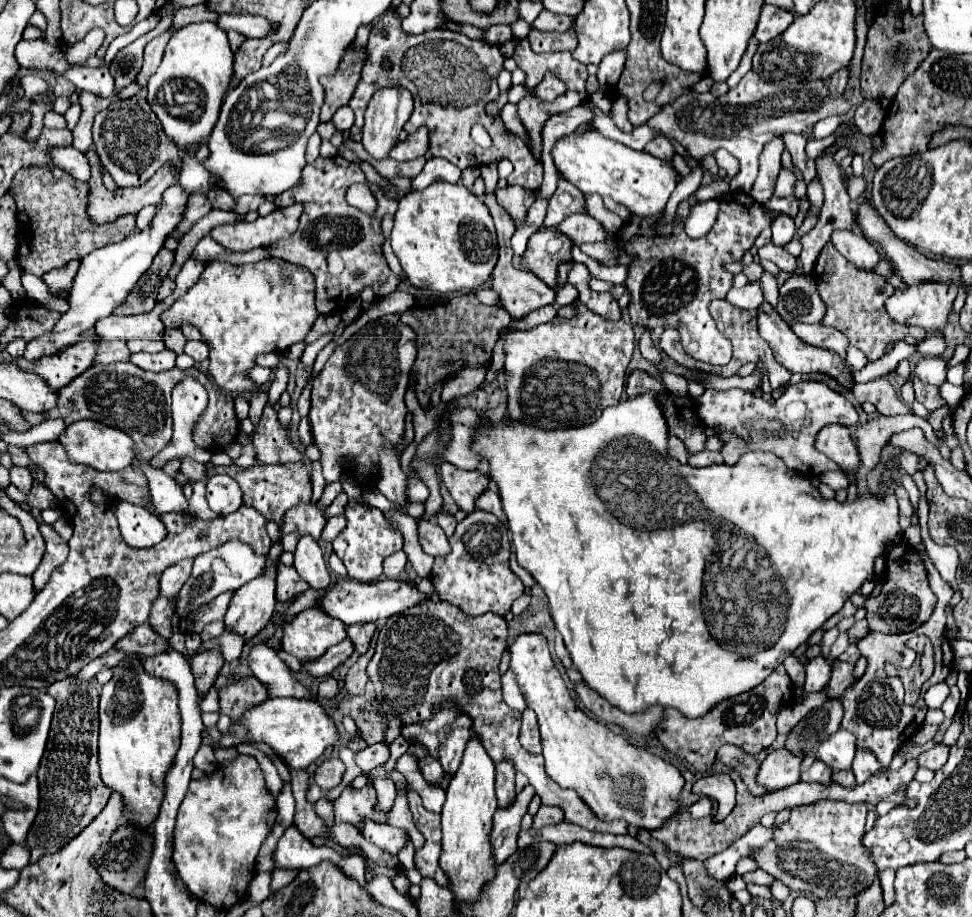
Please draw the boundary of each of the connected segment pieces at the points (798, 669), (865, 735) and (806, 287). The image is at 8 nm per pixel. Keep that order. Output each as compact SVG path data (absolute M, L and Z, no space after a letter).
M787 656L783 660L783 666L785 666L785 672L789 674L789 678L793 680L793 684L803 686L803 682L805 682L805 666L795 656Z
M869 632L865 638L861 638L857 642L857 648L859 648L861 656L867 658L867 670L851 688L847 688L847 692L843 696L845 714L843 714L841 728L855 734L857 748L873 750L875 756L879 758L879 762L889 766L893 754L905 742L909 742L913 738L913 734L919 730L919 726L923 726L927 706L925 706L923 696L917 700L917 704L907 706L903 702L903 684L901 684L901 680L891 678L891 676L885 674L883 664L889 658L889 650L891 650L891 636L889 634Z
M793 274L779 288L777 312L785 322L821 322L827 312L817 284L807 274Z

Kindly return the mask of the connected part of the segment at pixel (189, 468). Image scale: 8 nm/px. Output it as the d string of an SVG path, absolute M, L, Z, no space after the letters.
M181 458L181 472L189 478L189 480L199 480L205 476L205 464L199 464L191 458Z

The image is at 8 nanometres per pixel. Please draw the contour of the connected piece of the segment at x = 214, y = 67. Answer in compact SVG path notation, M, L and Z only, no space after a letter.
M195 22L177 30L163 54L163 60L151 80L147 82L147 102L163 124L163 130L169 138L175 140L181 152L181 172L179 184L187 192L209 190L209 172L203 170L203 164L197 162L187 150L195 142L209 138L221 110L223 96L227 92L229 80L233 74L233 52L229 48L227 32L223 32L213 22Z

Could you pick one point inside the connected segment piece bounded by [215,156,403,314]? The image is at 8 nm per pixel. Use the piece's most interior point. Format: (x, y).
(334, 240)

